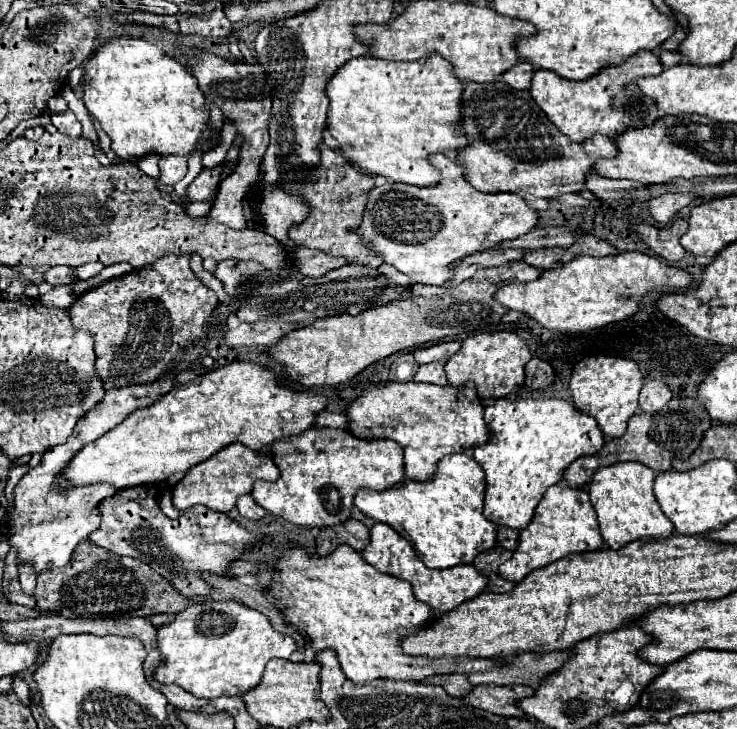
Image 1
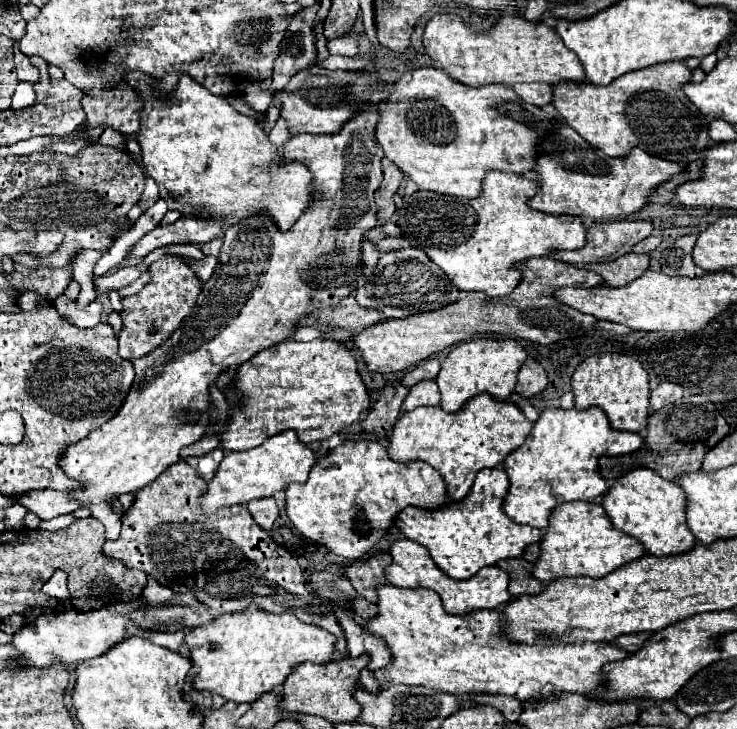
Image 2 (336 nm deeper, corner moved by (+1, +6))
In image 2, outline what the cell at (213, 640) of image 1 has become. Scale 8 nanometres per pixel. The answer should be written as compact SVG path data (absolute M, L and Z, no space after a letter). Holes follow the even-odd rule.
M249 608L243 614L223 614L211 624L187 630L185 642L193 666L199 668L199 674L193 678L197 690L219 694L237 704L251 704L261 694L281 688L295 666L303 662L331 662L337 638L319 626L301 622L295 614L269 614Z

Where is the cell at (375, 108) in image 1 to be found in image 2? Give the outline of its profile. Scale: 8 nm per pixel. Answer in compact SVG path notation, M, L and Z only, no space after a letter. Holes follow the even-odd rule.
M419 68L407 72L395 84L375 136L385 156L391 158L419 190L475 198L481 192L483 178L491 170L515 174L535 170L539 140L543 140L547 124L563 124L555 106L553 110L531 106L523 102L513 88L503 84L471 88L439 68Z

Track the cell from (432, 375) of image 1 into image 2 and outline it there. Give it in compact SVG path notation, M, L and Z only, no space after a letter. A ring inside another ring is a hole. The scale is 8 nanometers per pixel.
M423 380L419 384L415 384L403 406L401 406L401 412L411 412L419 406L439 406L439 388L437 388L437 382L435 380Z

